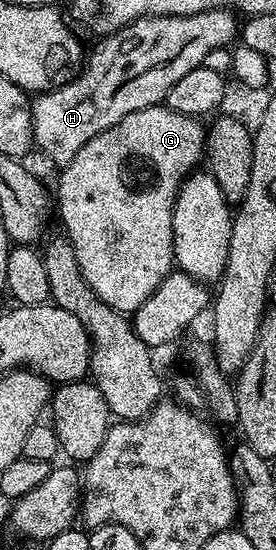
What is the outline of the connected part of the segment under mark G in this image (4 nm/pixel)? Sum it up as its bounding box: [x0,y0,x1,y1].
[57,106,201,314]

